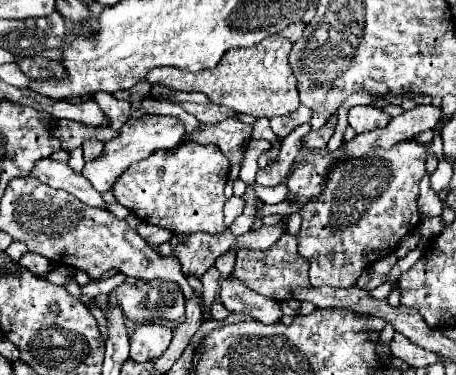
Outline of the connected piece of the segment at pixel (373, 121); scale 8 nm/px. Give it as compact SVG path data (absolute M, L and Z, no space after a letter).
M355 106L349 110L349 122L355 132L371 132L375 128L385 128L391 116L373 106Z

